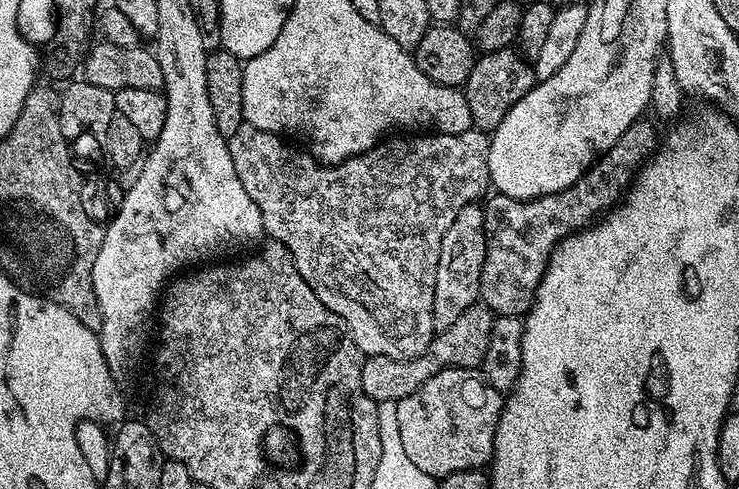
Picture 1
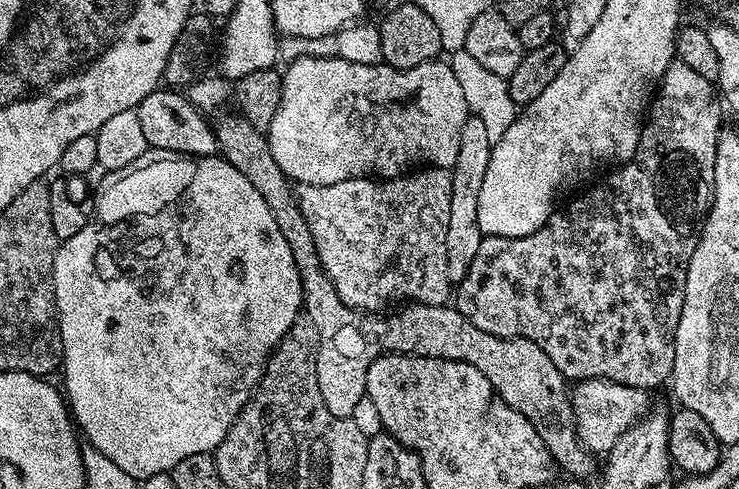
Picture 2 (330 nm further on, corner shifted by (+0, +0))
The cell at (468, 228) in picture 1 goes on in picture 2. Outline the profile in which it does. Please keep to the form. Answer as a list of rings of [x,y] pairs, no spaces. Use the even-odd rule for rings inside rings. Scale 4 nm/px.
[[[469,115],[468,121],[462,126],[462,142],[458,146],[456,165],[450,170],[452,173],[452,189],[450,190],[450,222],[446,230],[446,270],[448,279],[459,282],[470,270],[470,262],[474,262],[474,254],[478,254],[478,246],[482,233],[478,226],[478,194],[482,190],[482,178],[486,178],[486,166],[490,166],[490,154],[494,141],[486,134],[486,126],[482,118]]]

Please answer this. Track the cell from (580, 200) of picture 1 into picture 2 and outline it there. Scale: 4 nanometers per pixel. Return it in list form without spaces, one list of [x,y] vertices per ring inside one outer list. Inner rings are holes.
[[[679,62],[669,64],[664,72],[664,79],[658,85],[658,91],[650,104],[650,111],[643,121],[640,130],[640,145],[632,159],[621,163],[617,172],[612,172],[601,184],[593,186],[589,192],[581,194],[577,200],[569,202],[565,208],[557,207],[548,217],[545,224],[525,236],[506,238],[505,236],[484,236],[478,246],[478,254],[474,254],[474,262],[470,262],[470,270],[458,282],[454,292],[454,306],[478,330],[495,336],[521,336],[546,350],[550,354],[550,362],[558,366],[565,378],[572,382],[581,380],[613,380],[631,388],[653,390],[672,374],[674,366],[674,346],[676,331],[682,314],[682,302],[686,290],[686,274],[688,263],[696,249],[698,233],[704,223],[704,217],[712,202],[712,183],[714,182],[714,154],[716,139],[720,136],[720,112],[716,109],[717,97],[714,95],[713,81],[702,78],[690,66]]]

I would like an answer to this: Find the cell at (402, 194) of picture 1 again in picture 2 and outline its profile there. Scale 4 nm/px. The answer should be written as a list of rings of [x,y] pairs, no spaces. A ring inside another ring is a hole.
[[[424,166],[419,170],[412,170],[407,174],[401,174],[391,178],[357,178],[354,180],[334,182],[326,186],[306,184],[299,189],[298,203],[302,214],[306,218],[306,226],[310,226],[310,234],[314,238],[314,246],[316,247],[320,264],[324,267],[324,272],[330,278],[330,282],[338,294],[338,298],[347,308],[355,308],[357,312],[365,314],[380,314],[385,310],[391,309],[388,308],[391,304],[397,303],[396,305],[399,305],[401,302],[429,304],[430,306],[449,303],[450,297],[454,292],[453,281],[448,279],[448,271],[446,270],[446,230],[450,222],[451,189],[451,171],[447,168],[433,168],[431,166]]]

